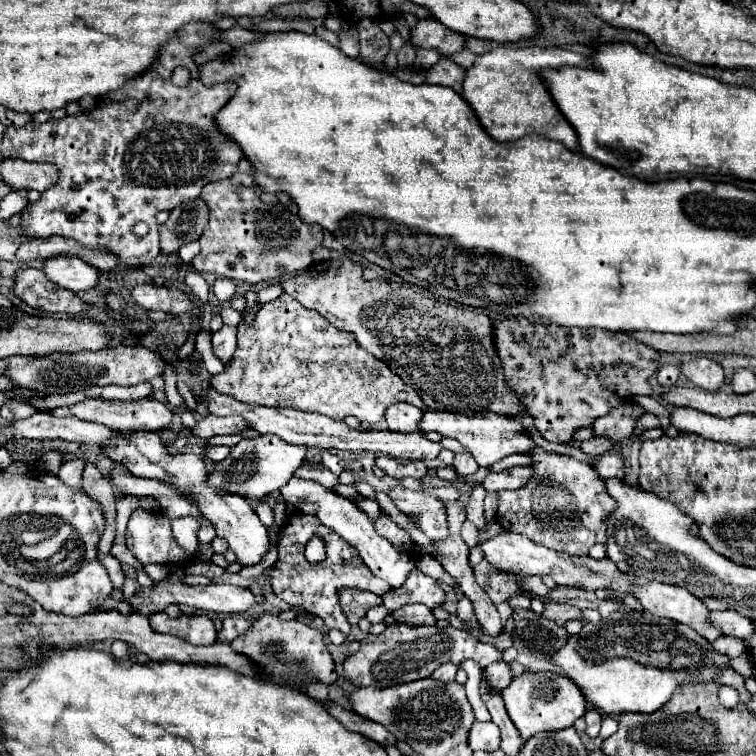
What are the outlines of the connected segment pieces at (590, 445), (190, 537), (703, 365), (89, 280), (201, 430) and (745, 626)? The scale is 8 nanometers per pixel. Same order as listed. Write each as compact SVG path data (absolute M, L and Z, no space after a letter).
M592 436L590 440L584 440L584 442L580 444L580 448L582 448L586 454L590 454L590 456L606 454L606 452L612 450L612 446L614 446L612 440L604 438L604 436Z
M176 518L172 520L172 534L180 548L184 548L188 554L194 554L198 548L198 520L194 518Z
M688 356L680 364L680 372L698 388L714 392L724 386L724 370L718 362L706 356Z
M50 258L44 262L44 272L54 284L68 288L72 292L86 292L98 286L98 268L78 260L78 258Z
M204 416L196 426L194 426L194 436L200 436L204 440L212 438L212 436L230 436L230 434L240 434L248 430L248 422L244 422L244 418L240 416Z
M712 612L710 622L718 626L726 636L738 636L738 638L750 638L752 636L752 620L734 612Z

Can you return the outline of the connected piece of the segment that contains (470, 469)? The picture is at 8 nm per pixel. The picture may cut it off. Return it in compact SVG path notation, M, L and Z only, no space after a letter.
M460 452L460 454L456 454L452 466L454 466L454 470L456 470L458 474L474 474L474 472L478 470L478 464L476 464L474 456L468 454L468 452Z

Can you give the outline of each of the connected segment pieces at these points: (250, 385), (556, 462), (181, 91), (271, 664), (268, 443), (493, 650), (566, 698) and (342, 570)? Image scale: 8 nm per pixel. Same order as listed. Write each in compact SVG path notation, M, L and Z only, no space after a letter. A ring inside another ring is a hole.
M288 294L262 304L256 312L252 324L238 324L238 348L234 358L226 364L226 372L216 374L212 378L212 388L220 394L228 394L240 402L254 402L260 406L278 406L278 408L294 408L304 412L324 414L332 420L342 420L346 416L356 416L366 426L376 426L388 406L396 402L414 404L420 410L430 410L418 396L418 392L406 384L396 372L392 372L386 362L368 354L358 342L354 334L344 330L336 330L324 316L316 314L316 310L308 310L300 306L300 302L292 300Z
M542 448L532 450L534 478L558 478L546 480L548 494L522 494L522 500L508 500L508 492L498 494L496 520L502 528L528 536L532 542L548 546L572 556L586 556L594 544L606 544L608 518L616 510L616 500L608 494L602 478L592 478L592 468L586 462L578 462L570 456L548 454ZM572 494L574 498L562 498Z
M188 24L180 32L180 38L168 42L160 50L160 62L144 72L142 76L128 82L124 88L98 98L98 104L90 112L80 112L76 116L64 116L60 120L48 120L44 124L28 122L22 128L10 126L4 134L2 154L4 158L22 158L32 162L52 162L56 164L60 178L56 186L46 190L40 202L30 204L22 212L22 230L28 236L66 236L74 238L86 246L106 248L120 256L126 268L112 272L110 278L122 278L134 266L152 264L160 252L160 234L156 230L156 214L162 210L174 210L184 200L198 198L202 188L210 182L220 182L236 174L238 162L244 158L240 146L230 142L228 136L216 126L214 114L228 102L228 92L236 92L234 82L220 82L204 86L200 80L200 66L194 62L194 50L206 44L218 42L222 30L212 24ZM176 66L186 66L192 72L188 86L178 88L172 84L172 70ZM144 220L150 232L144 238L132 234L132 224Z
M264 614L260 618L254 618L252 628L244 636L238 636L236 640L232 640L230 646L236 652L248 656L258 666L262 666L264 672L272 676L276 682L288 682L302 688L312 680L320 680L328 686L338 678L334 670L328 672L328 662L334 662L334 660L326 648L322 632L300 620L282 622L278 616Z
M274 434L244 438L230 450L226 460L214 464L214 470L208 474L208 482L224 490L224 480L228 478L228 492L240 494L250 502L262 502L268 494L280 490L292 478L292 472L302 464L304 456L306 456L306 446L288 444L276 438Z
M390 624L382 634L370 634L362 640L362 646L356 654L344 660L344 678L352 686L374 686L388 688L404 682L414 682L428 678L440 664L464 660L474 660L482 668L502 658L502 650L494 644L480 642L472 638L466 630L458 628L438 628L438 626L408 626L408 624Z
M524 672L522 676L512 678L510 686L502 692L502 696L508 716L516 724L522 740L528 740L530 736L540 732L570 728L574 720L584 718L588 710L582 690L570 678L552 672Z
M296 512L294 518L288 518L288 522L282 528L282 538L278 542L278 562L272 570L270 586L280 600L320 616L328 628L336 628L344 636L348 636L350 630L344 628L344 616L342 616L338 596L336 596L338 588L344 588L344 586L360 588L360 590L370 590L378 596L384 596L388 592L388 584L376 578L368 570L368 566L362 564L362 558L356 554L354 546L350 546L336 532L328 530L316 516L308 516L302 512ZM314 534L318 534L326 542L326 560L320 564L310 564L304 558L304 546Z

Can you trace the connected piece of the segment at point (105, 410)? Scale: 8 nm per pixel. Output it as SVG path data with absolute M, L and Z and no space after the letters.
M144 398L138 402L114 402L114 400L86 400L86 402L78 402L74 406L68 408L56 408L52 410L54 416L74 416L80 420L88 420L88 422L98 422L104 424L108 428L114 430L136 430L136 432L150 432L150 430L162 430L168 428L174 412L168 404L152 400L152 398Z

